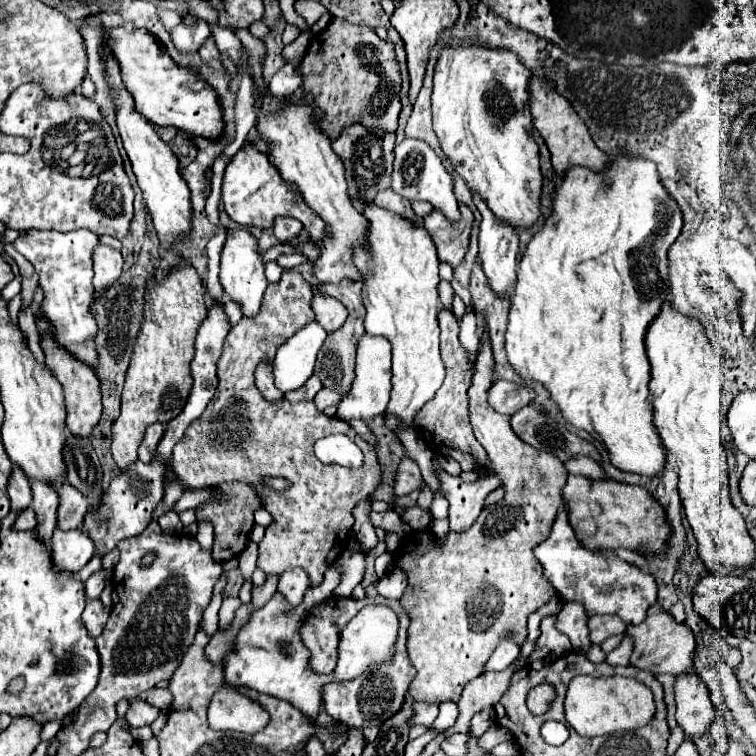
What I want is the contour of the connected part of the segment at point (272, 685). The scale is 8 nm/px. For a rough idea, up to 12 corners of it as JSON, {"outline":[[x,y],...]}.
{"outline":[[341,577],[293,609],[279,593],[241,629],[225,661],[229,685],[285,699],[315,719],[337,673],[309,669],[297,631]]}

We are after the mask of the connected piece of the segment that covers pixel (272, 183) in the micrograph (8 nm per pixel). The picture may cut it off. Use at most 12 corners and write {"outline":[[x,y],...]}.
{"outline":[[251,141],[225,167],[221,199],[239,225],[325,223]]}

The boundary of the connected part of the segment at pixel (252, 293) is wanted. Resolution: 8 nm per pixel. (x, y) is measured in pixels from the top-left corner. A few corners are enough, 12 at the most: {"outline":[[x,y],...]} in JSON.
{"outline":[[227,233],[219,281],[253,317],[267,289],[257,239]]}

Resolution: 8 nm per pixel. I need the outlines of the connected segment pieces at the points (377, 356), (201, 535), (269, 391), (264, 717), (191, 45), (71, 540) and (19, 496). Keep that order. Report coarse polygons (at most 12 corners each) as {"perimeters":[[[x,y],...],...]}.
{"perimeters":[[[383,337],[357,343],[355,385],[339,404],[341,419],[385,411],[391,349]],[[199,523],[197,541],[203,551],[213,547],[213,527]],[[259,365],[255,373],[261,395],[277,403],[283,393],[275,387],[273,367]],[[221,689],[209,705],[209,725],[247,735],[269,715],[241,693]],[[179,23],[171,39],[181,53],[195,53],[209,37],[205,23]],[[55,529],[55,573],[77,573],[93,557],[81,529]],[[13,467],[7,495],[11,511],[31,507],[33,501],[29,479]]]}

